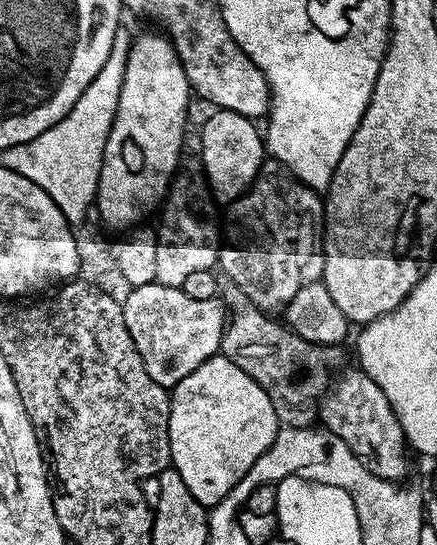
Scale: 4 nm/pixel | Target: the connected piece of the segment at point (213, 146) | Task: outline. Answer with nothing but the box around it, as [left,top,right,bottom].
[200,110,266,205]

